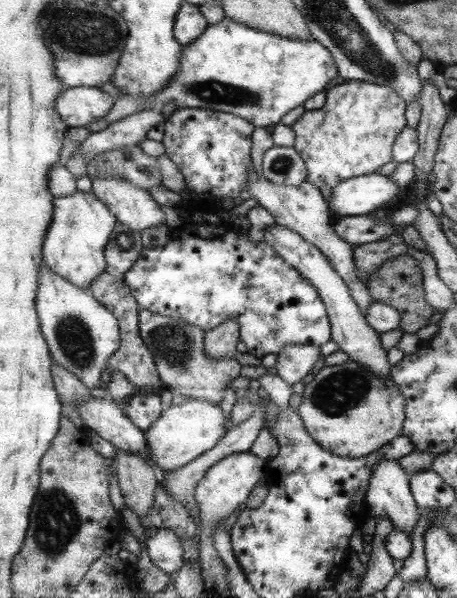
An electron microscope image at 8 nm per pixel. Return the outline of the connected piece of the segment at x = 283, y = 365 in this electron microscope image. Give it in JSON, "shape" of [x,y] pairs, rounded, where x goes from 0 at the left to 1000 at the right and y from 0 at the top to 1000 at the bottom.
{"shape":[[[630,577],[606,592],[606,627],[635,645],[681,625],[689,607],[702,600],[700,580],[687,577]]]}

